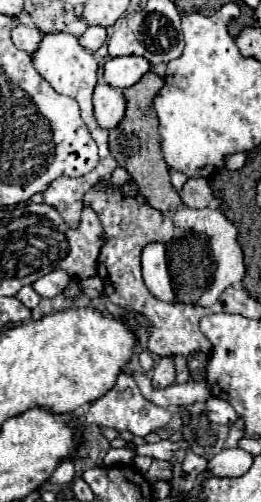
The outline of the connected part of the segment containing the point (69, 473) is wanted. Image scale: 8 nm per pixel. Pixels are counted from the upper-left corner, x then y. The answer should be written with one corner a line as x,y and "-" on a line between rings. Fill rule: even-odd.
63,460
61,462
61,466
53,472
53,476
51,476
51,482
53,484
67,484
67,482
71,482
75,478
75,464
73,464
73,460

